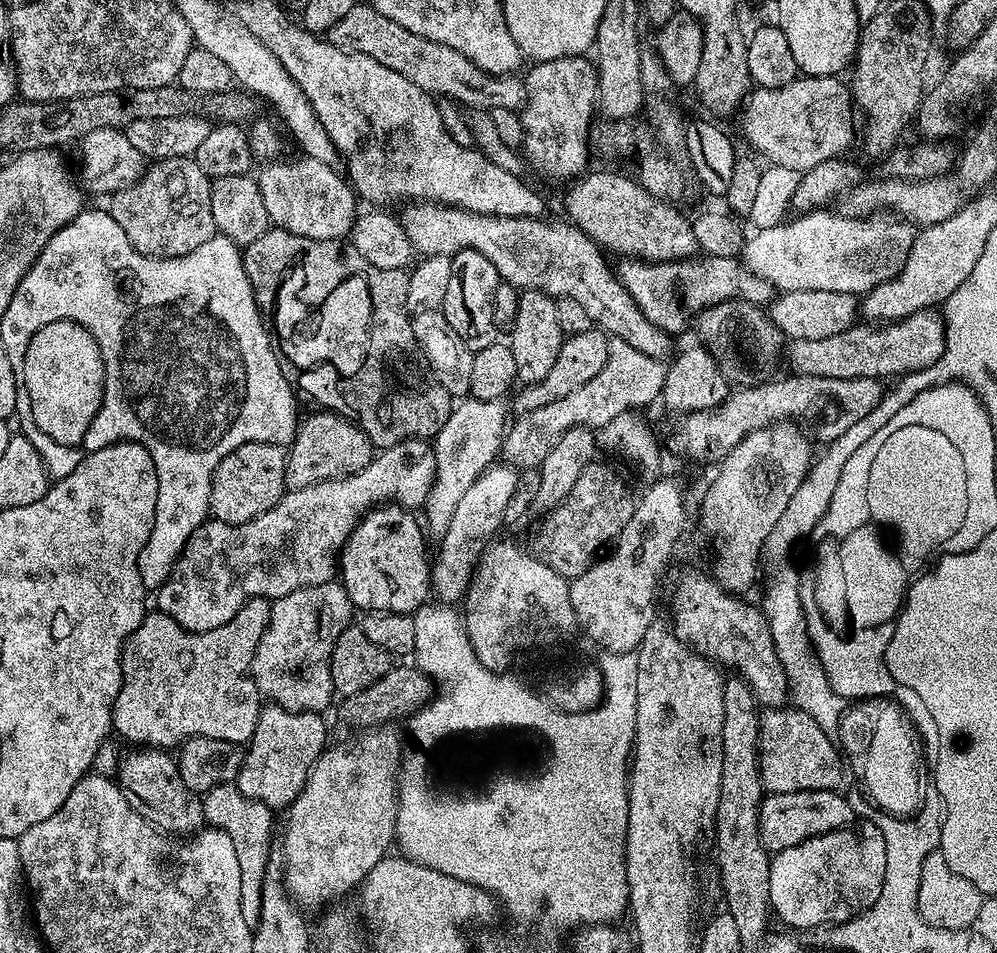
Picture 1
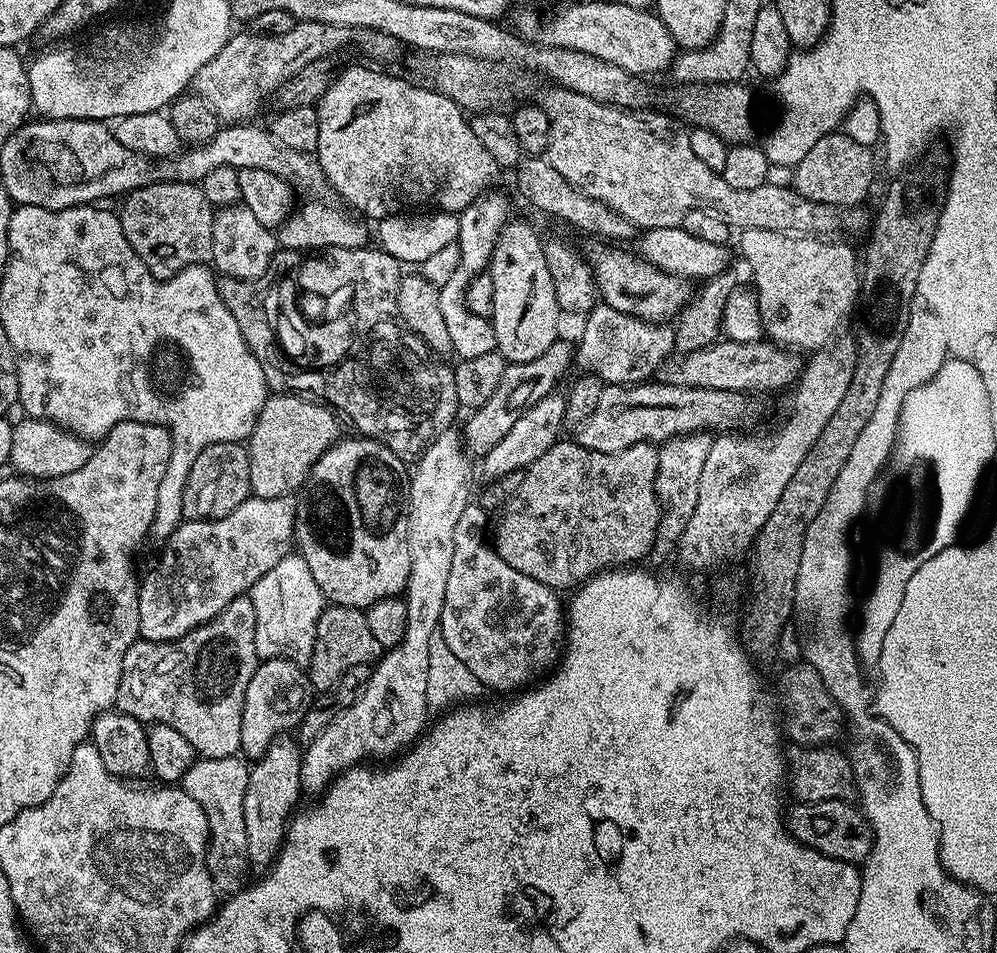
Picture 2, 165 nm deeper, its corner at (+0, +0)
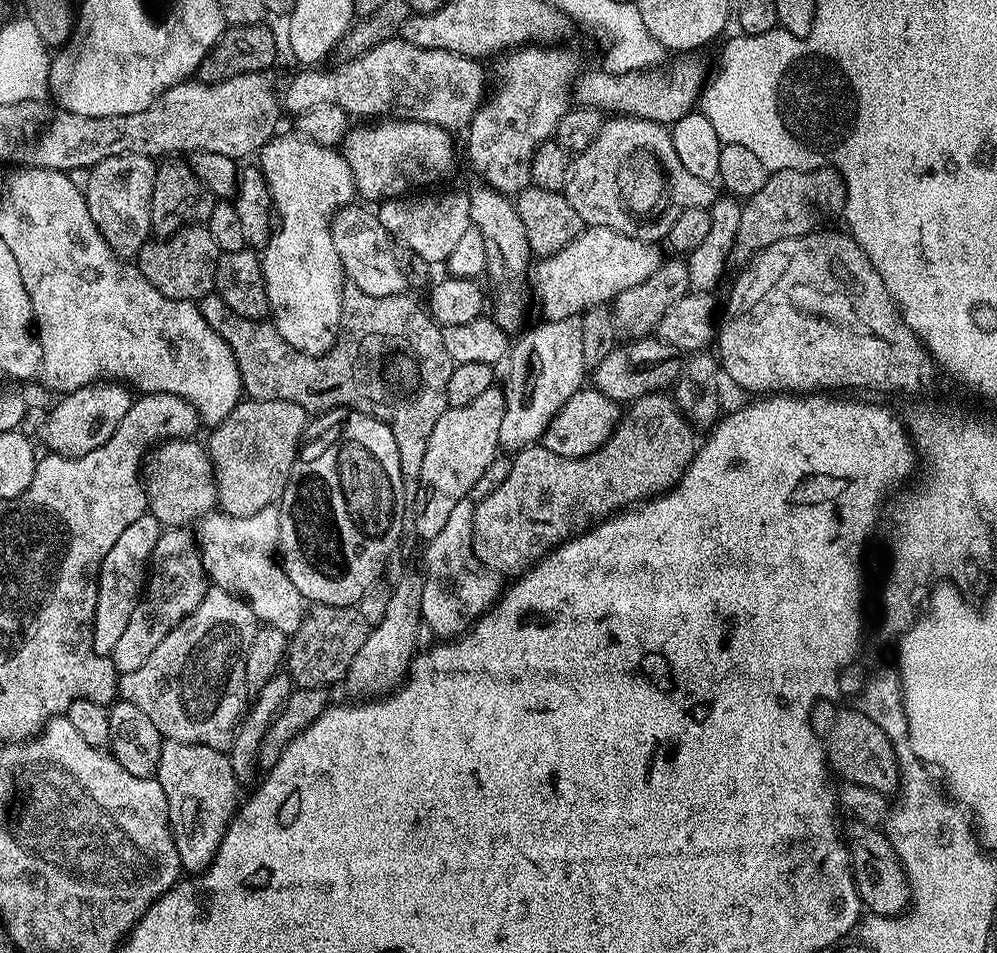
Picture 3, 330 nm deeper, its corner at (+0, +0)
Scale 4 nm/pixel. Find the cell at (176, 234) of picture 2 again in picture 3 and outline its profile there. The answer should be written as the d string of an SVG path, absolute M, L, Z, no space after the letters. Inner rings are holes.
M189 226L167 238L156 238L140 247L138 267L140 273L150 281L167 300L200 301L204 296L213 295L216 287L216 267L222 253L220 247L210 238L207 227Z

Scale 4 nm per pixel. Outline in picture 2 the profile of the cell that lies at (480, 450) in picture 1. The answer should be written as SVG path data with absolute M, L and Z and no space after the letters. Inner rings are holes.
M456 430L443 432L418 458L408 486L406 538L410 550L410 578L406 589L406 634L398 646L387 649L376 661L360 697L349 708L341 708L330 726L303 749L300 786L305 793L323 793L344 769L357 767L367 761L364 760L367 756L373 756L376 762L399 757L420 739L429 723L426 682L430 640L438 632L442 602L446 602L446 582L450 562L454 559L454 530L462 510L470 503L468 483L472 480L472 468L468 460L469 453L462 443L461 433Z

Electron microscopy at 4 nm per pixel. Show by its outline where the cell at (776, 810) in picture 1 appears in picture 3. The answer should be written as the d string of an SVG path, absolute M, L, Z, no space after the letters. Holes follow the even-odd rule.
M853 819L851 823L852 825L846 828L846 843L848 853L852 859L852 877L860 895L860 903L873 916L895 916L903 909L900 908L903 904L905 907L906 897L909 895L908 879L903 866L900 865L898 854L888 840L887 835L880 828L871 828L857 819Z

